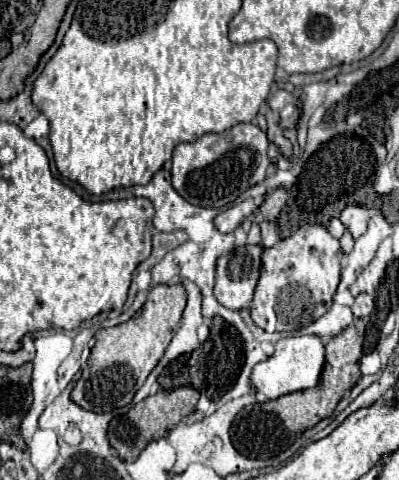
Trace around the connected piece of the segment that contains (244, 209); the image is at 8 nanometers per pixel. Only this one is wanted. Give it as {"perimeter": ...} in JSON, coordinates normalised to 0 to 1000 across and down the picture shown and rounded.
{"perimeter":[[[622,413],[622,417],[612,417],[607,425],[591,425],[591,429],[581,429],[576,438],[546,446],[541,458],[536,458],[536,467],[541,467],[546,483],[556,483],[556,488],[581,488],[637,438],[642,438],[642,421],[637,421],[632,413]]]}

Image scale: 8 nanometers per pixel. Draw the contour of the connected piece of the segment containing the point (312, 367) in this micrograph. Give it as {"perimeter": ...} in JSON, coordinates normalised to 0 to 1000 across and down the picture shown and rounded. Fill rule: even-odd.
{"perimeter":[[[762,696],[762,700],[717,700],[692,713],[692,733],[667,750],[637,763],[632,771],[632,808],[647,817],[662,817],[677,833],[747,817],[747,813],[772,813],[787,808],[802,792],[802,775],[812,767],[812,713],[792,696]]]}

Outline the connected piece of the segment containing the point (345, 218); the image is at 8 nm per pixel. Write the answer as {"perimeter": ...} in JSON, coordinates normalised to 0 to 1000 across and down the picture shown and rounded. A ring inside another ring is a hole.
{"perimeter":[[[867,429],[852,442],[852,463],[882,488],[887,500],[917,483],[922,458],[927,458],[927,442],[917,433],[907,433],[907,429]]]}

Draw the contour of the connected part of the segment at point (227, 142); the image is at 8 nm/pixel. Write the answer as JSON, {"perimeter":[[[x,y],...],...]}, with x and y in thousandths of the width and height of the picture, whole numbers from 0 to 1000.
{"perimeter":[[[591,258],[556,279],[511,279],[481,300],[446,300],[431,325],[431,388],[486,429],[566,433],[607,400],[667,371],[672,292],[642,258]]]}

